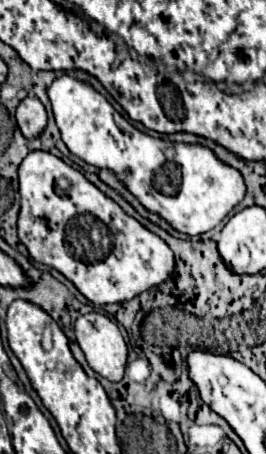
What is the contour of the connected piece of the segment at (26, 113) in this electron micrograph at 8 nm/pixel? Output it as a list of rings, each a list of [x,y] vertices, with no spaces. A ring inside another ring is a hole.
[[[28,96],[20,102],[16,110],[16,120],[24,138],[30,140],[30,138],[38,138],[44,132],[48,116],[42,102],[36,96]]]

